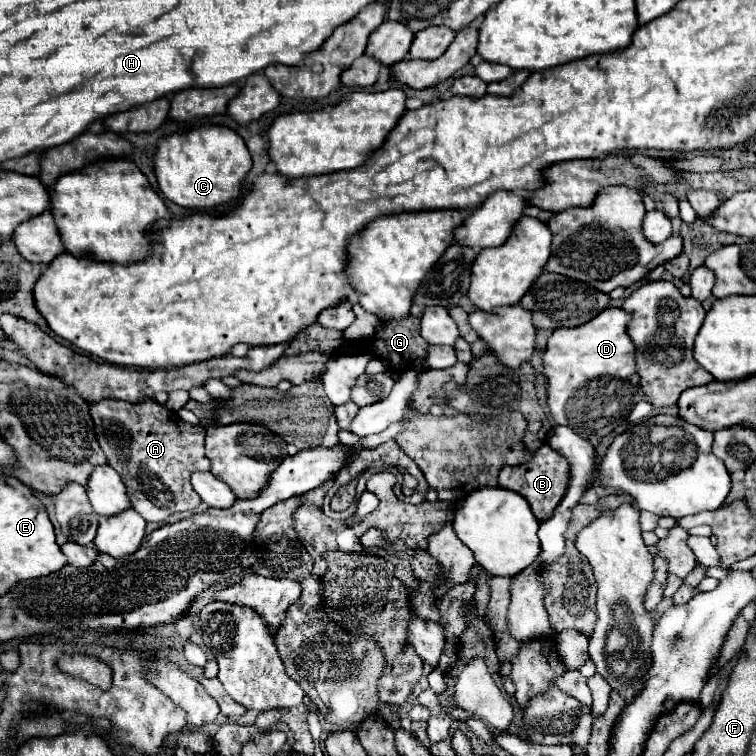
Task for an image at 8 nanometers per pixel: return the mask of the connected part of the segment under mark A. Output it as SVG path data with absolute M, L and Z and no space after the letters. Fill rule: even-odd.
M100 400L90 406L90 414L94 420L96 438L108 458L108 464L124 480L132 508L146 522L162 524L172 514L198 510L202 500L194 492L190 484L190 476L192 472L210 470L210 460L204 454L204 428L202 426L192 426L188 422L182 422L182 418L176 412L158 406L154 400L148 400L148 404L122 404L120 400Z

